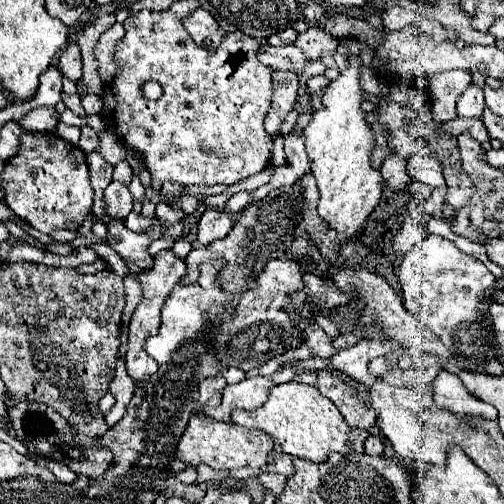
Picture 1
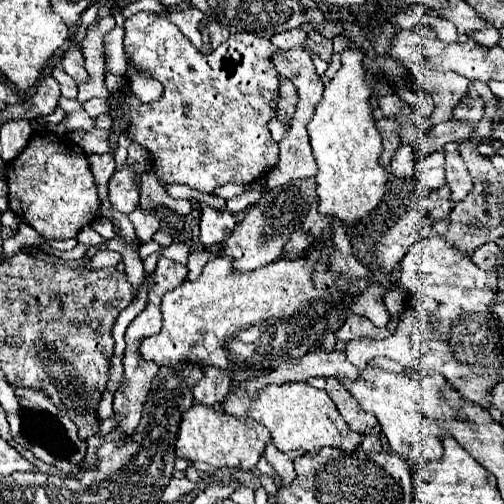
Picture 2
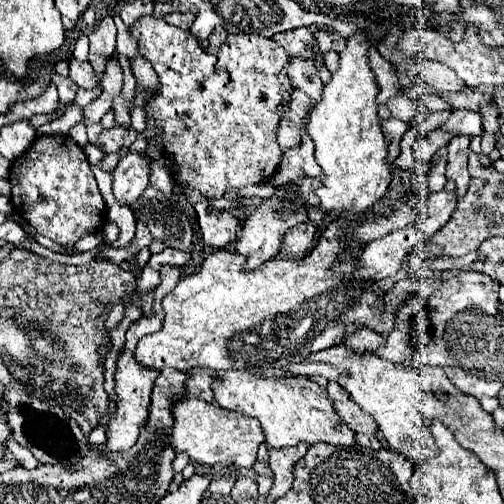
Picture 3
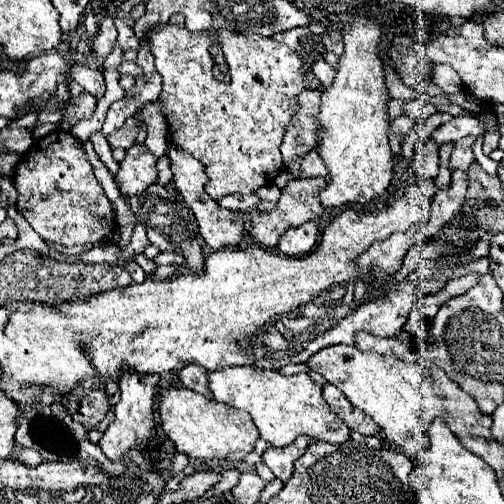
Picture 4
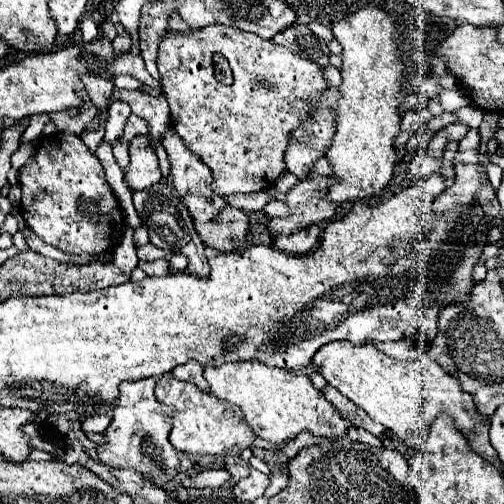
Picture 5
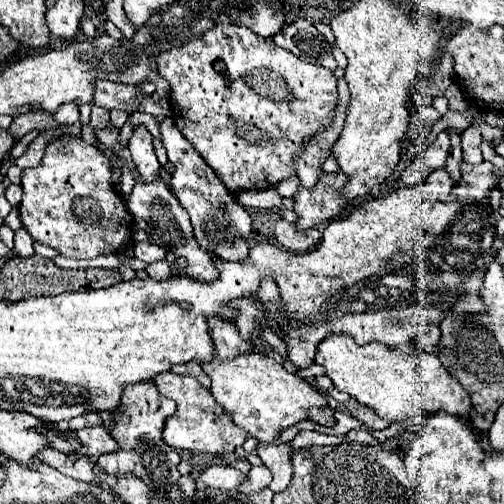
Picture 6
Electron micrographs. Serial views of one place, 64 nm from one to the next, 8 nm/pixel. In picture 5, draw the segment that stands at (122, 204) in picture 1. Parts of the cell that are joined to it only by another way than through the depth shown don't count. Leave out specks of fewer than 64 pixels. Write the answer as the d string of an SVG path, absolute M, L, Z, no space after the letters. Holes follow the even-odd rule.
M138 136L130 142L130 164L124 174L124 182L132 192L150 188L160 182L162 174L158 168L158 158L146 136Z

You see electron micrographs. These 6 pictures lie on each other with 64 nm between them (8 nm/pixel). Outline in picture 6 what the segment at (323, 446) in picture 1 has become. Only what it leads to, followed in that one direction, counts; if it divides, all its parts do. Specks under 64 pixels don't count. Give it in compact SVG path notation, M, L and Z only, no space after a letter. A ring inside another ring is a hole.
M218 318L208 322L212 328L210 336L216 346L216 356L212 362L202 362L202 370L212 380L210 392L216 402L222 404L228 414L234 416L234 422L246 432L250 432L252 438L260 442L272 442L280 438L282 430L308 420L310 408L328 406L324 394L320 394L308 380L294 376L268 356L248 352L250 346L240 338L236 326Z

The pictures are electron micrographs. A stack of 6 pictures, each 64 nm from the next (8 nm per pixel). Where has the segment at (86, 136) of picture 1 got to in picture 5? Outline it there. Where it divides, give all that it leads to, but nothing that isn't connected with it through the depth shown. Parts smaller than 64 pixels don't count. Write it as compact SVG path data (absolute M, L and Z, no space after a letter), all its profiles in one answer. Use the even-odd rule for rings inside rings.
M132 114L130 118L128 118L128 122L126 122L126 126L124 126L124 132L122 132L122 136L118 136L118 140L122 140L122 142L130 142L130 140L134 140L136 136L140 136L140 134L148 134L148 124L142 120L142 118L138 118L136 114Z

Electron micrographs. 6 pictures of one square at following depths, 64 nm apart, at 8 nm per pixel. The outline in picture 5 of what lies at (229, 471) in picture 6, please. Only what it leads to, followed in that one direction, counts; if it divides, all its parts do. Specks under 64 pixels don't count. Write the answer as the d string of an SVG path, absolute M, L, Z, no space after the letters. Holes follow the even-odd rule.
M204 470L204 472L198 472L196 476L188 476L180 482L180 488L186 488L186 490L192 490L192 488L206 488L206 486L222 486L226 480L230 480L230 474L226 470Z

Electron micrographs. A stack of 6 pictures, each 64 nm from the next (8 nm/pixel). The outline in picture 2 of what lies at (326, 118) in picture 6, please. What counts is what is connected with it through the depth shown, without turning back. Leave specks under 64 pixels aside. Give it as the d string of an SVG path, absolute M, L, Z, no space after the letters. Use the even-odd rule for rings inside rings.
M136 12L134 16L126 18L126 36L124 36L124 52L126 52L126 60L130 60L134 64L134 68L138 72L146 72L150 74L152 78L156 78L162 86L164 86L164 92L162 96L156 100L156 102L150 102L150 104L140 104L138 98L132 98L130 96L130 126L128 126L128 134L130 138L140 144L142 148L146 148L152 156L152 166L154 166L154 174L158 176L160 184L186 184L194 190L200 190L200 192L206 192L206 194L212 194L214 188L218 186L224 186L224 184L248 184L256 178L262 178L266 176L278 162L278 144L272 140L270 136L270 130L268 130L268 122L270 118L276 114L276 100L278 100L278 72L274 70L274 66L270 64L270 56L278 52L278 48L266 40L266 38L260 38L256 34L232 34L224 44L220 44L212 54L202 54L180 30L176 24L172 24L166 14L154 14L154 12Z

